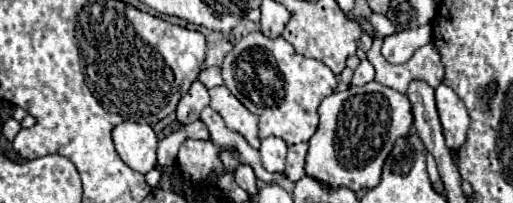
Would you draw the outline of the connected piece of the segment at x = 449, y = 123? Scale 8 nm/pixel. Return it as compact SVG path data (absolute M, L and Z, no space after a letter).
M442 83L436 87L436 107L442 121L446 145L452 153L458 153L466 141L468 127L470 127L468 111L464 103L458 99L458 95Z

